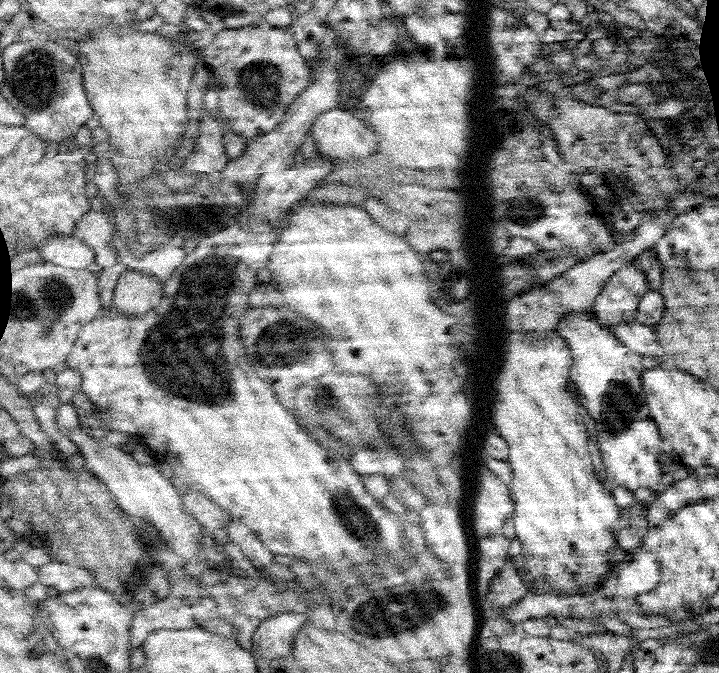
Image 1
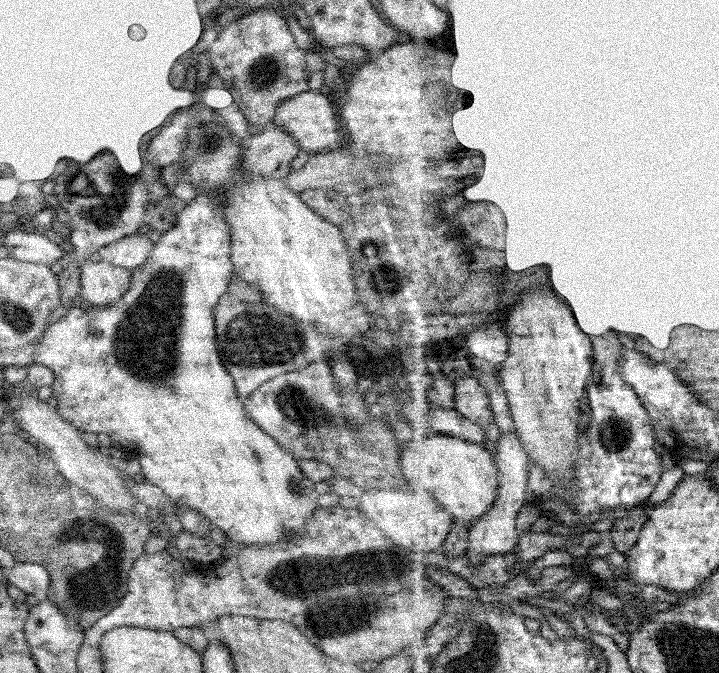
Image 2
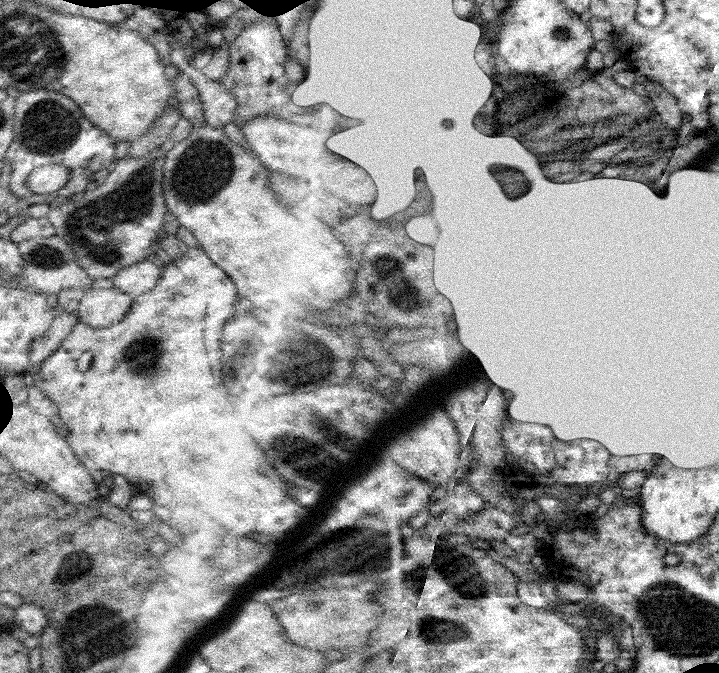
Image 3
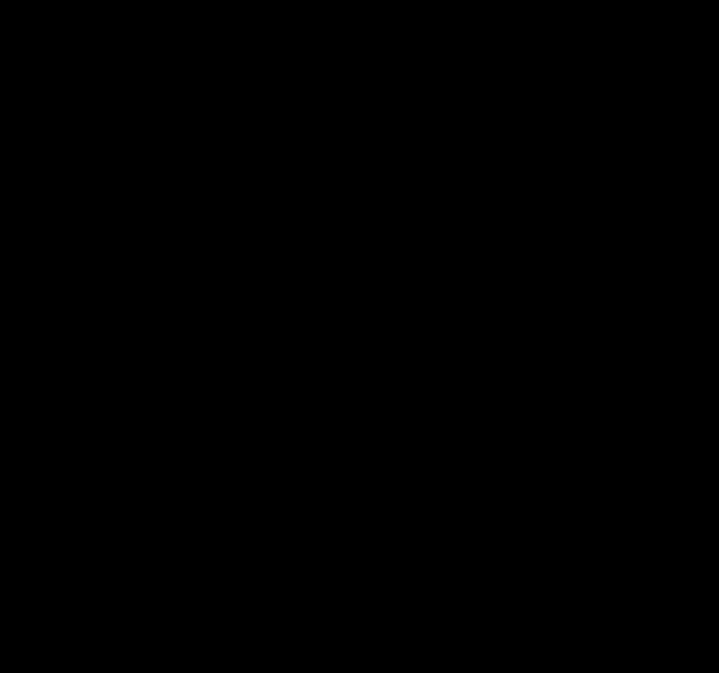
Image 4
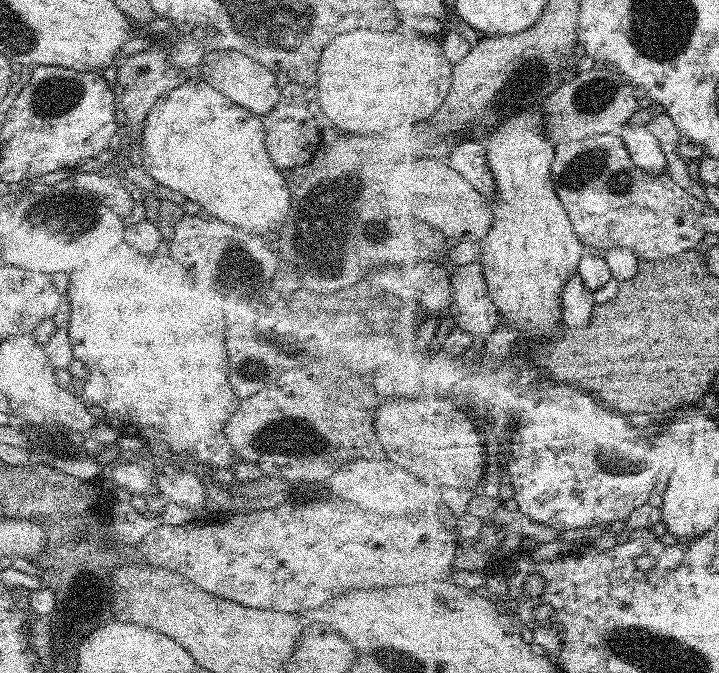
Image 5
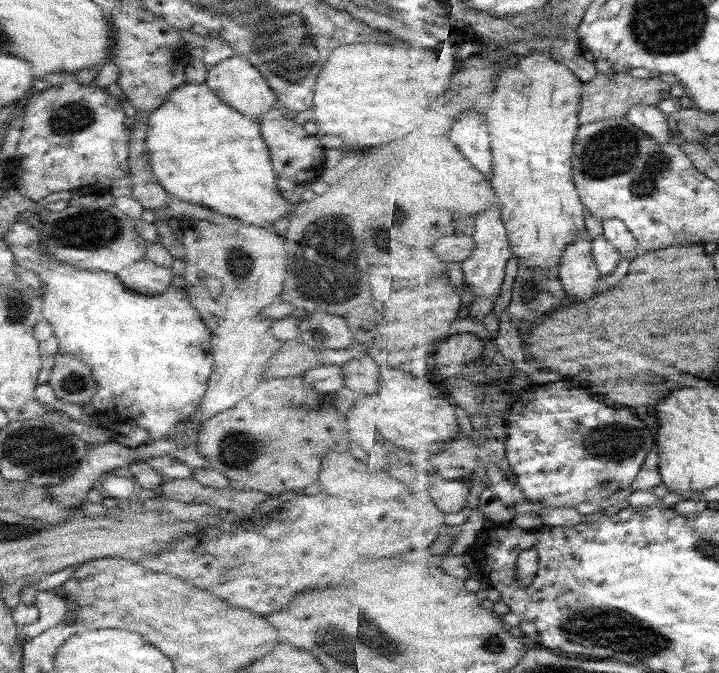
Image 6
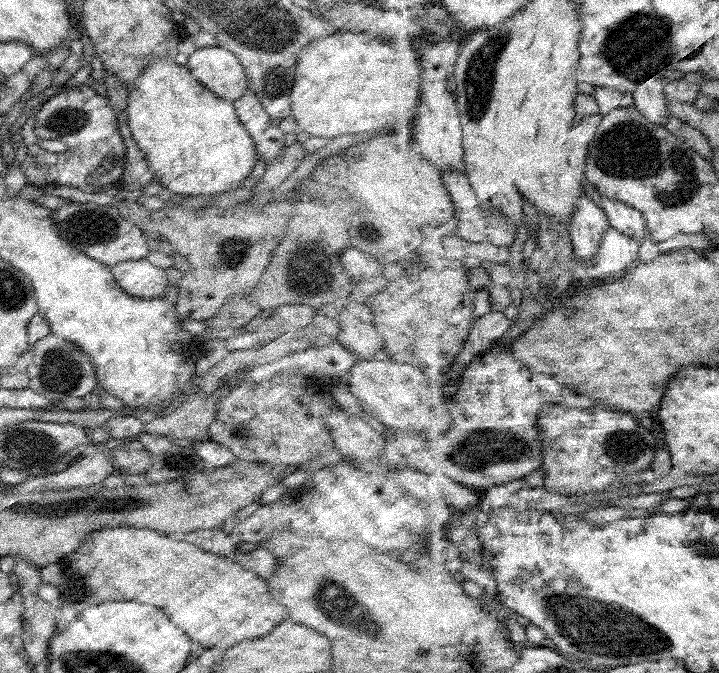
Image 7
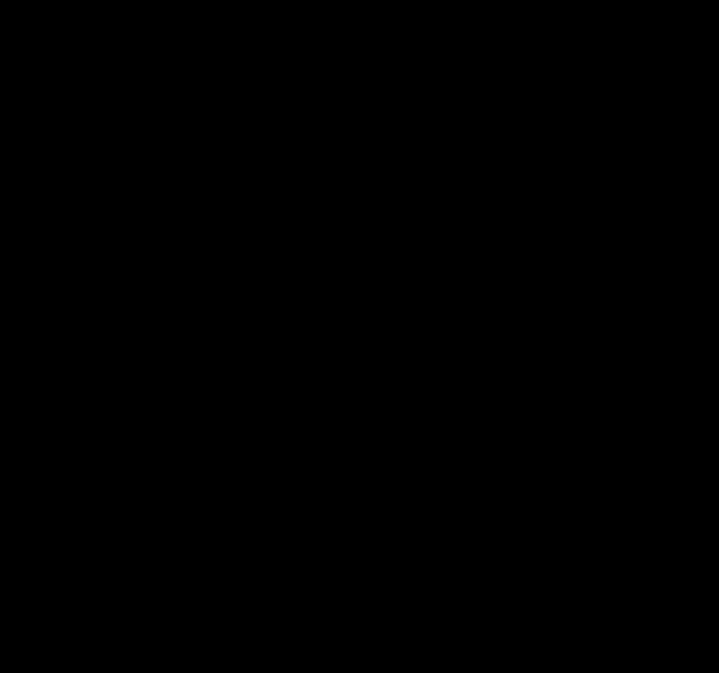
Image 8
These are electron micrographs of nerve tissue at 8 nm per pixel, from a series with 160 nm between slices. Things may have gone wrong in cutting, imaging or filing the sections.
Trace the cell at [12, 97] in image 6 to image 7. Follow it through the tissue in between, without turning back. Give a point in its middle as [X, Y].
[7, 59]

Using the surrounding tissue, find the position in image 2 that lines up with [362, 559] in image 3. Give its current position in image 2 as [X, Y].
[385, 576]

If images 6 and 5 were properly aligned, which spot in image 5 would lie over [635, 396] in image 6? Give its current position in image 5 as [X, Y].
[622, 407]

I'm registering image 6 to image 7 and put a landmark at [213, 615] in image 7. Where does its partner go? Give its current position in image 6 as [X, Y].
[194, 640]

